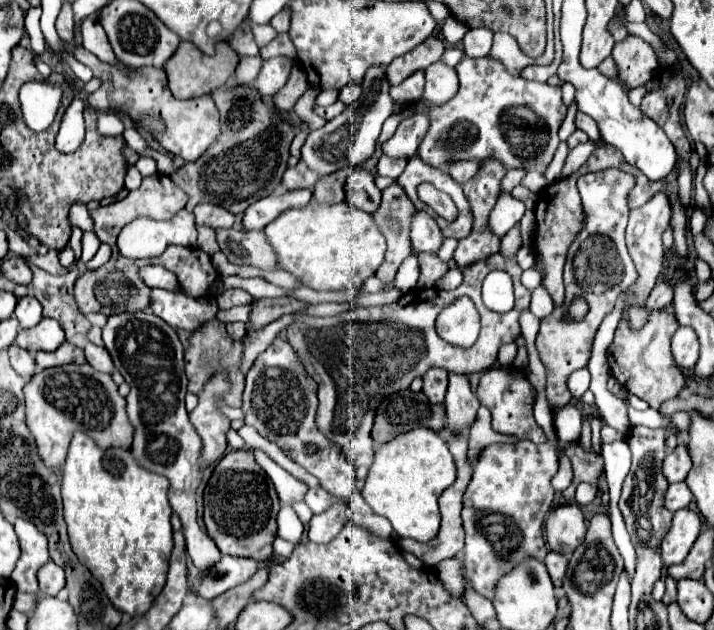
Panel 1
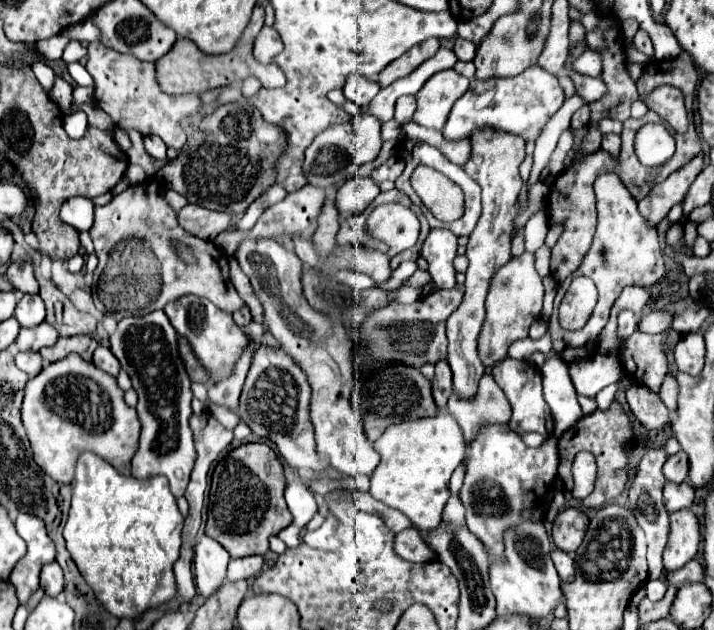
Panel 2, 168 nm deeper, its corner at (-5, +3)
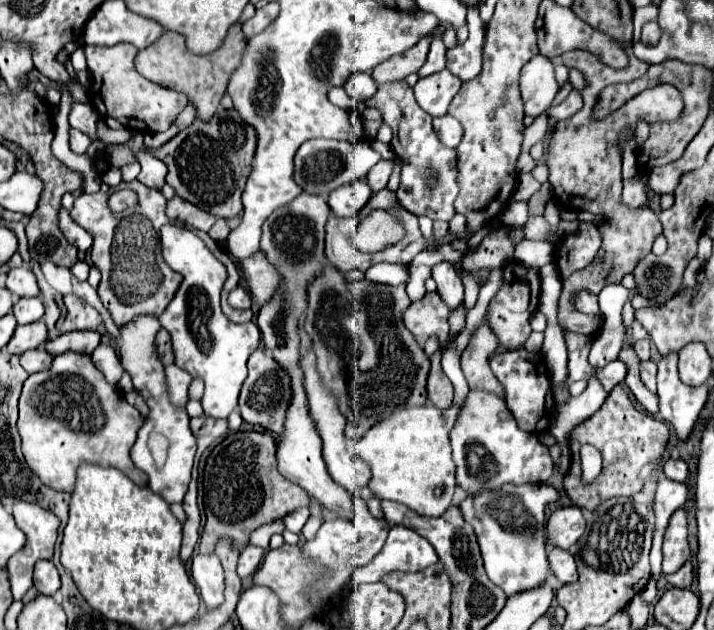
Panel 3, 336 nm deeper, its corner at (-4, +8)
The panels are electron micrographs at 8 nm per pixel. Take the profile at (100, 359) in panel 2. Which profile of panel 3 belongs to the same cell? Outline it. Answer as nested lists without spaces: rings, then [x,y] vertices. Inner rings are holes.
[[[99,344],[95,348],[95,352],[91,354],[91,358],[93,358],[93,364],[103,372],[103,376],[107,378],[109,384],[119,382],[119,378],[123,374],[123,368],[121,368],[117,352],[109,344]]]

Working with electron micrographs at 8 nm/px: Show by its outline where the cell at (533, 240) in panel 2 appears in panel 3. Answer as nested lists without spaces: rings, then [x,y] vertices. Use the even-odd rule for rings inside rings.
[[[523,240],[515,246],[515,258],[529,268],[543,268],[545,264],[553,262],[553,244],[539,242],[539,240]]]

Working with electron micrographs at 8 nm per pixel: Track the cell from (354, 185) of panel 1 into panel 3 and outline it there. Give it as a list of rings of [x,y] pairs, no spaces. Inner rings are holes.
[[[357,180],[355,184],[345,184],[329,194],[329,206],[335,216],[345,216],[345,218],[355,218],[361,208],[367,204],[371,198],[371,188],[365,180]]]

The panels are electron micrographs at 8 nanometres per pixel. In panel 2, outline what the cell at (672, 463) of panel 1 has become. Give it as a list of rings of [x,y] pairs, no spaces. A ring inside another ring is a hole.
[[[678,451],[676,455],[668,457],[666,463],[664,463],[664,475],[666,475],[668,481],[676,481],[676,483],[686,481],[686,477],[688,477],[688,457],[686,457],[686,453]]]

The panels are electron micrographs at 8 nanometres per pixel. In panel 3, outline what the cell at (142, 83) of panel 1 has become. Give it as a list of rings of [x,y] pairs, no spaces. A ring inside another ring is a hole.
[[[115,44],[115,46],[83,46],[83,50],[87,56],[89,72],[93,76],[89,96],[93,106],[99,110],[99,114],[101,114],[101,108],[105,106],[105,116],[119,120],[127,130],[139,130],[139,132],[169,130],[169,124],[185,108],[187,96],[183,92],[163,88],[143,78],[133,66],[137,48],[133,48],[131,44]]]

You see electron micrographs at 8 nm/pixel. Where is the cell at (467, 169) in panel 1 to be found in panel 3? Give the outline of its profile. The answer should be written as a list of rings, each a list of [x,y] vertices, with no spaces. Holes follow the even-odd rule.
[[[449,114],[441,116],[441,118],[433,118],[433,130],[435,130],[437,138],[449,148],[457,148],[457,144],[461,142],[461,136],[463,136],[463,128],[461,128],[459,120],[455,120]]]

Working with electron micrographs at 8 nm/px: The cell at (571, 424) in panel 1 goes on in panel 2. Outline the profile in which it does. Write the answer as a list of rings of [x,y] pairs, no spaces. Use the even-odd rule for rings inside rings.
[[[560,355],[546,357],[542,365],[544,399],[554,415],[554,437],[560,437],[582,417],[582,409],[576,401],[576,389],[572,385],[568,367],[570,363],[564,361]]]

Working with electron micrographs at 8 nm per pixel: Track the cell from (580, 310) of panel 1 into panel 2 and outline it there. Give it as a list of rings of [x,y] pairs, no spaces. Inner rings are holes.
[[[576,277],[560,303],[560,325],[564,329],[582,329],[586,325],[598,293],[588,277]]]

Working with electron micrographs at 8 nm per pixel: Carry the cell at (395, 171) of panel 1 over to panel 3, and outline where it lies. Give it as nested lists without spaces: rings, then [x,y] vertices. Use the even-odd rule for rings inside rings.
[[[389,160],[377,162],[377,166],[373,166],[373,168],[369,170],[369,176],[367,176],[367,184],[371,186],[371,190],[373,190],[373,192],[379,192],[381,188],[385,188],[391,172],[393,172],[393,164],[391,164]]]

